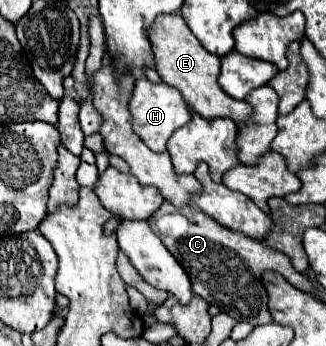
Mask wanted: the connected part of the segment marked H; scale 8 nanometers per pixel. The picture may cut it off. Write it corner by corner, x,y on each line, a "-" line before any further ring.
139,78
135,88
133,88
133,96
129,102
129,110
133,112
133,128
139,134
139,138
153,150
153,152
165,152
167,150
167,140
169,136
185,126
187,122
191,122
191,110
187,108
183,94
169,86
169,84
153,84
147,78

